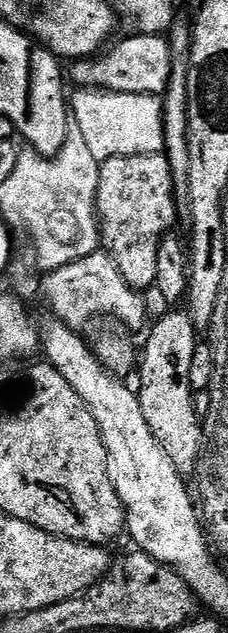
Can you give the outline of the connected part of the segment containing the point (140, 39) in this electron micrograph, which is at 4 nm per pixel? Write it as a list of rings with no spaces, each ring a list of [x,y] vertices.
[[[137,32],[134,38],[125,38],[115,46],[108,47],[109,54],[102,53],[100,56],[90,56],[72,63],[68,67],[67,78],[70,83],[74,82],[74,87],[82,90],[106,90],[109,94],[134,94],[135,96],[147,96],[148,94],[164,95],[171,72],[173,71],[173,53],[169,47],[168,37],[159,35],[157,32]]]

